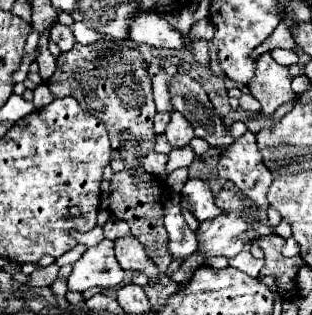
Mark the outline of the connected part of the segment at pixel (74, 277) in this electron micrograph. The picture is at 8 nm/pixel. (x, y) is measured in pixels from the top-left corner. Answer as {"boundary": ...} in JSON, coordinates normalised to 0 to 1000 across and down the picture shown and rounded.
{"boundary":[[[330,762],[285,787],[221,870],[221,921],[272,927],[279,914],[375,914],[394,895],[394,851],[362,806],[362,768]]]}

